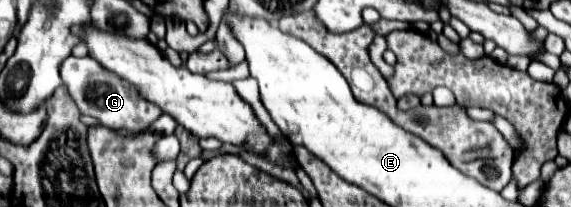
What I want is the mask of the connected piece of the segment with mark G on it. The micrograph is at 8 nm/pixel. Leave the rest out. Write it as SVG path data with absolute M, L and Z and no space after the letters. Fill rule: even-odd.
M69 55L61 65L61 79L63 79L63 85L69 89L69 95L77 103L81 115L91 115L109 129L145 131L157 117L163 115L163 111L155 107L155 103L143 99L143 95L139 95L139 91L135 91L131 83L107 71L101 63L97 63L89 55L87 57Z

